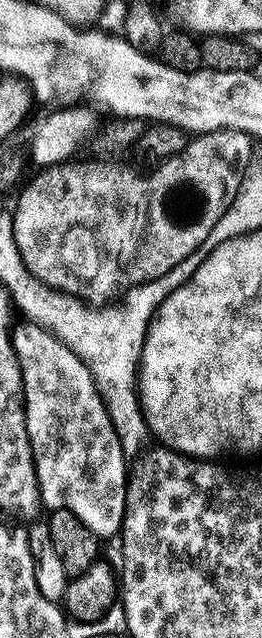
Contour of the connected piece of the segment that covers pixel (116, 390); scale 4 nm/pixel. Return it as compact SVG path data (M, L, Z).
M199 248L181 266L175 267L169 274L163 275L145 286L131 287L127 293L127 304L124 306L125 309L121 316L118 317L117 323L99 323L94 331L90 317L71 315L71 309L62 296L59 296L56 302L51 304L51 319L47 319L45 328L63 340L90 369L95 384L99 387L99 395L102 397L114 428L117 430L117 443L122 439L146 439L151 434L151 427L145 424L147 421L146 414L140 410L142 398L139 392L139 378L143 349L151 324L151 319L147 315L149 315L149 311L155 311L159 308L155 299L151 299L151 303L146 306L143 303L135 303L132 297L135 295L163 295L163 299L167 302L173 293L191 283L205 261L210 258L207 250Z

